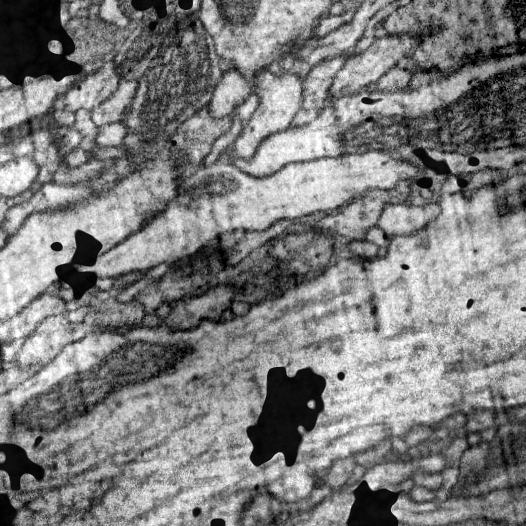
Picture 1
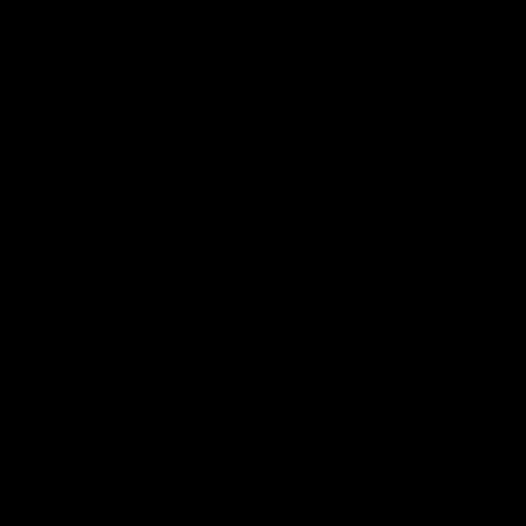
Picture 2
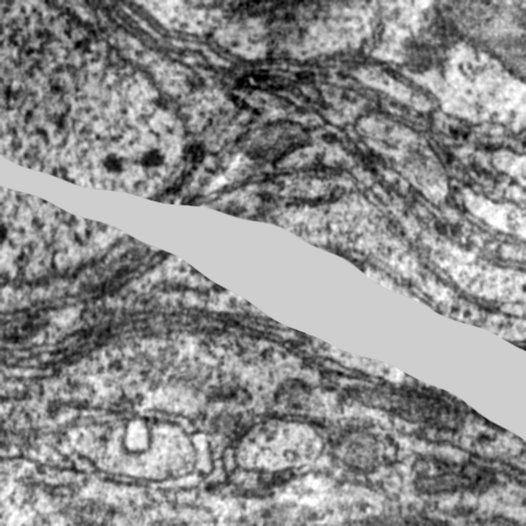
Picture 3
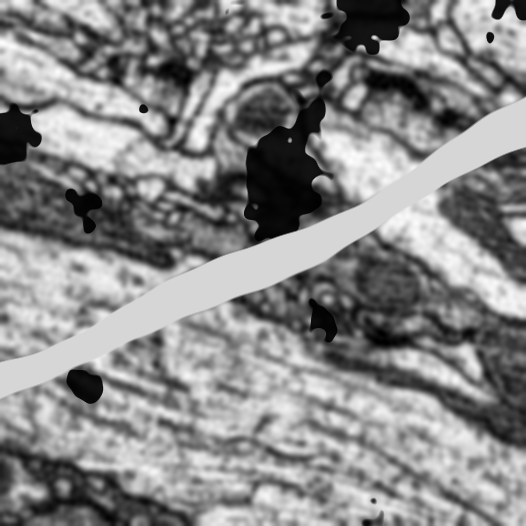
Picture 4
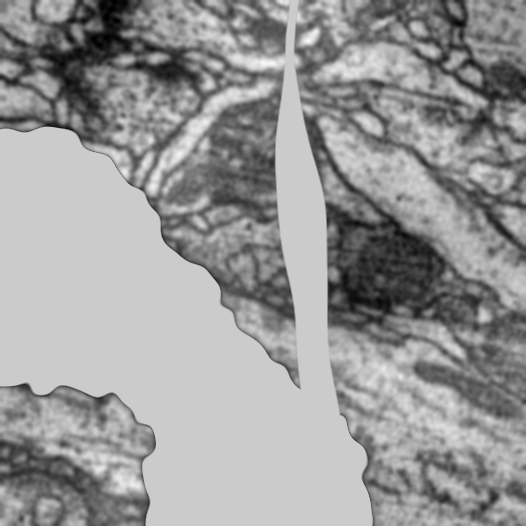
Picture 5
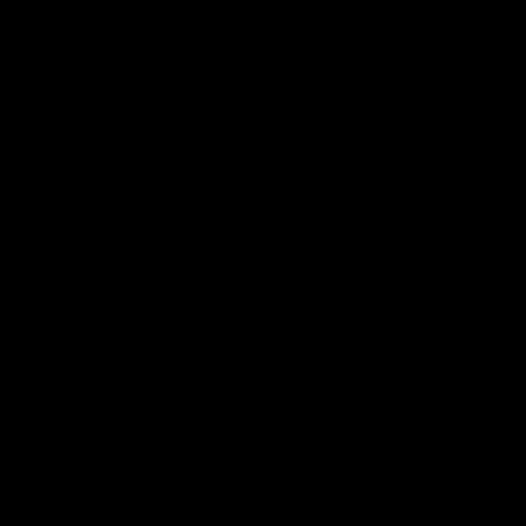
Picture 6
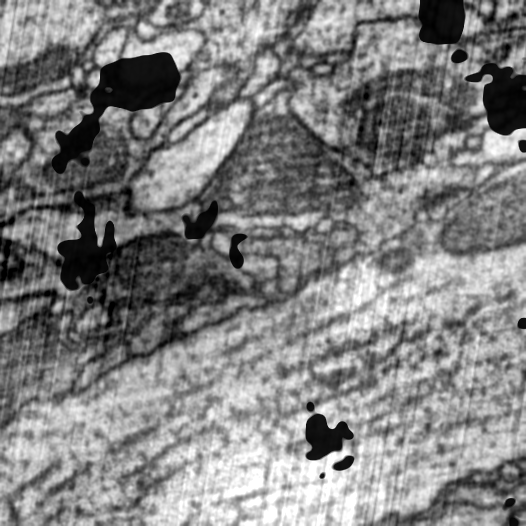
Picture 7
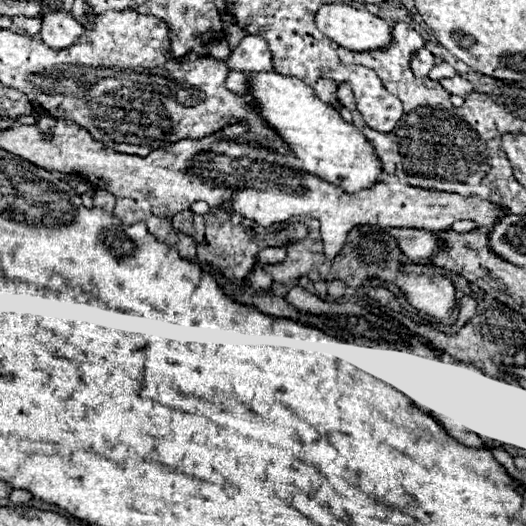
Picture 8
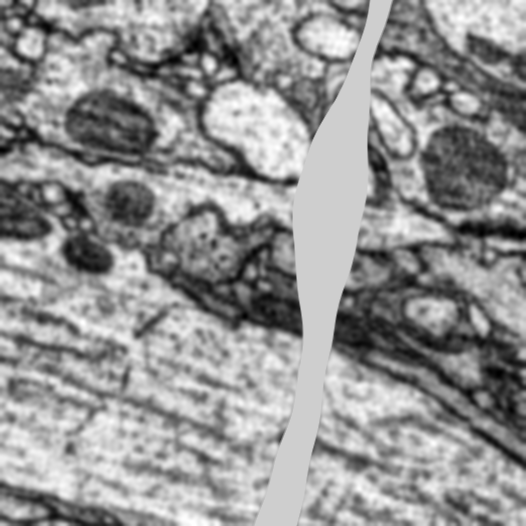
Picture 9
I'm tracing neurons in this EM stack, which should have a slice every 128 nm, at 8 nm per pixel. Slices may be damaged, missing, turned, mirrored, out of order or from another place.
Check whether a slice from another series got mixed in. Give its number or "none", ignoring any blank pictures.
3

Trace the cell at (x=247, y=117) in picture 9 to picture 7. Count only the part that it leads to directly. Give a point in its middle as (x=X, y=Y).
(x=174, y=176)

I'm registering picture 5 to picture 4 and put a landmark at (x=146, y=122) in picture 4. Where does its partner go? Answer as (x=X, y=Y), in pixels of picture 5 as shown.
(x=135, y=135)

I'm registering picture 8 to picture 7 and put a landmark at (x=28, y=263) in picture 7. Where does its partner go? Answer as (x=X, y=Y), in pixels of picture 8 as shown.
(x=504, y=236)

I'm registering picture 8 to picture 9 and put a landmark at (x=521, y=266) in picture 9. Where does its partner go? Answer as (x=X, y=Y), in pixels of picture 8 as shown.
(x=505, y=233)

